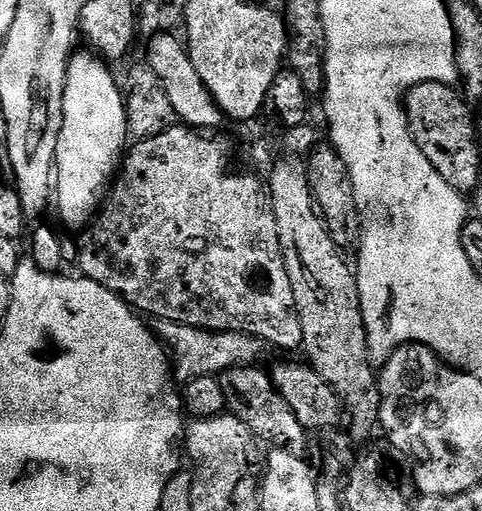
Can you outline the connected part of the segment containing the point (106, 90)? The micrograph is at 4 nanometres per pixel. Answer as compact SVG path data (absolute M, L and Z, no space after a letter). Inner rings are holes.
M75 52L66 67L62 126L54 156L58 213L68 228L79 231L85 230L101 210L112 188L110 180L113 177L115 180L124 160L128 142L123 90L119 82L118 85L114 82L111 66L93 52L85 52Z

